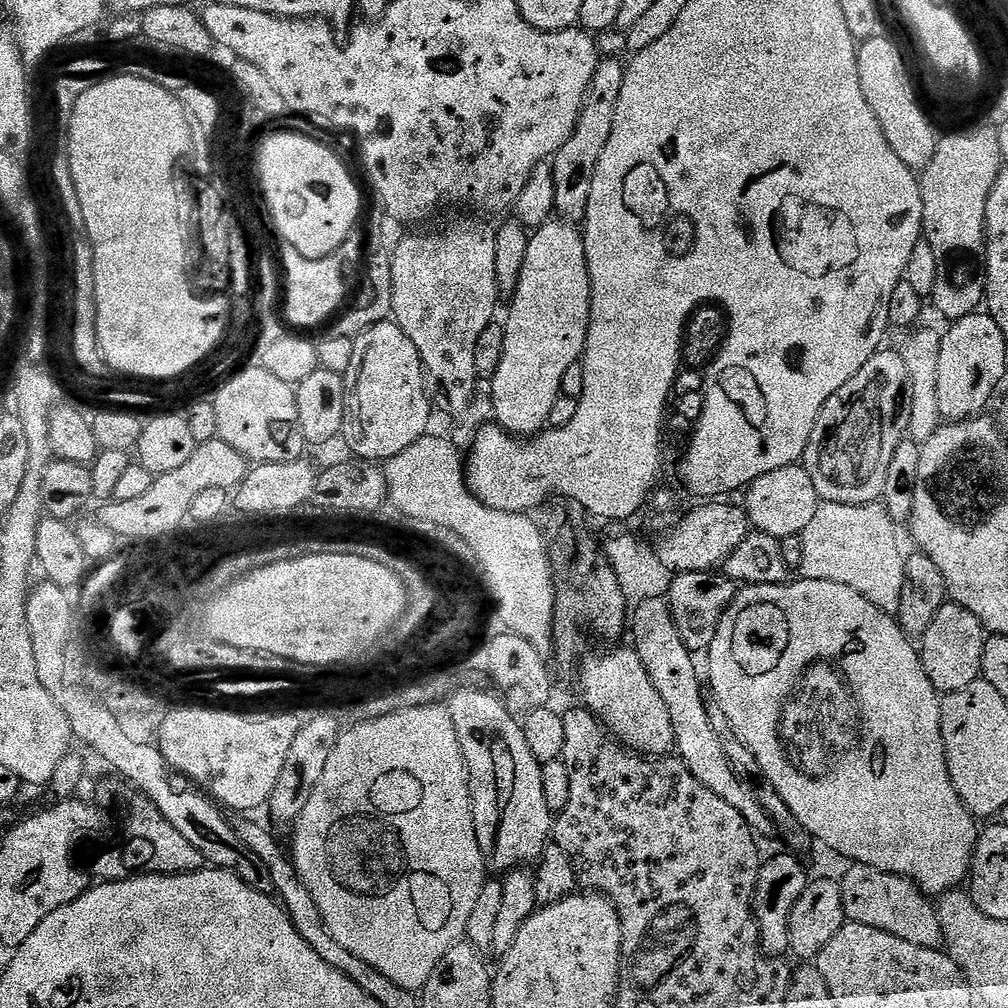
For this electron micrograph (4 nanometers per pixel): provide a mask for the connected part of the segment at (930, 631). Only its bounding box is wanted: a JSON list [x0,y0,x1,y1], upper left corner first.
[918,602,986,694]

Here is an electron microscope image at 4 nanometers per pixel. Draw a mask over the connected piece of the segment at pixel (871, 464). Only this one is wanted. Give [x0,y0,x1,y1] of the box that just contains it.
[802,350,911,504]

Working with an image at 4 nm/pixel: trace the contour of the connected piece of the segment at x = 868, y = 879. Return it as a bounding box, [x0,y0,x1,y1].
[838,864,945,949]

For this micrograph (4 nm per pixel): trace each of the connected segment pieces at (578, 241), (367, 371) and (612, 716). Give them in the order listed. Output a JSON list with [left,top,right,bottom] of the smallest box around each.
[[490,218,592,438],[342,322,433,462],[580,647,676,758]]

